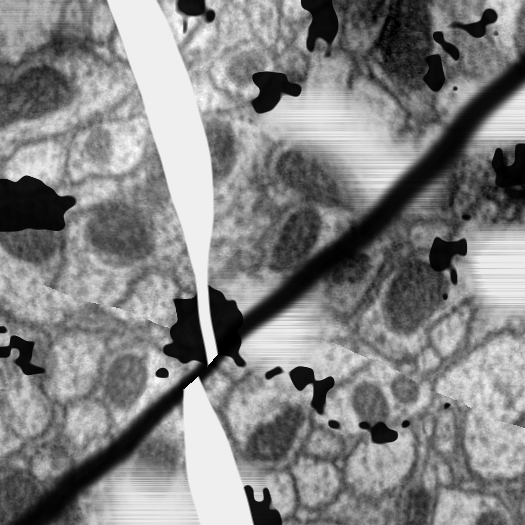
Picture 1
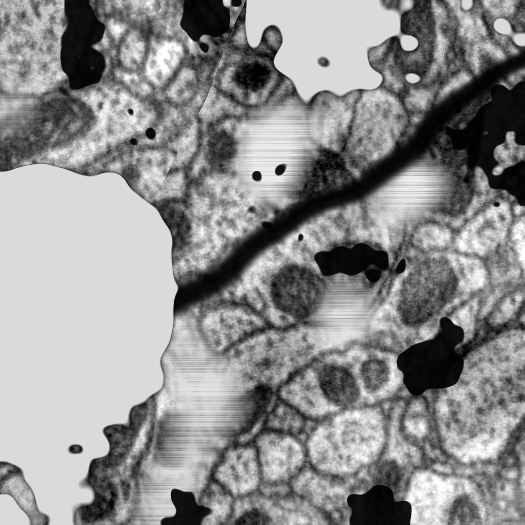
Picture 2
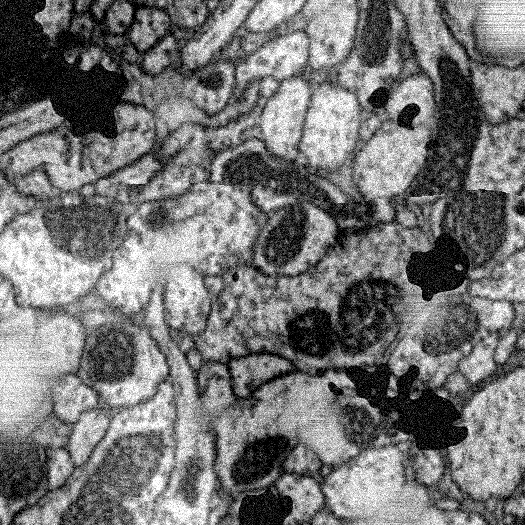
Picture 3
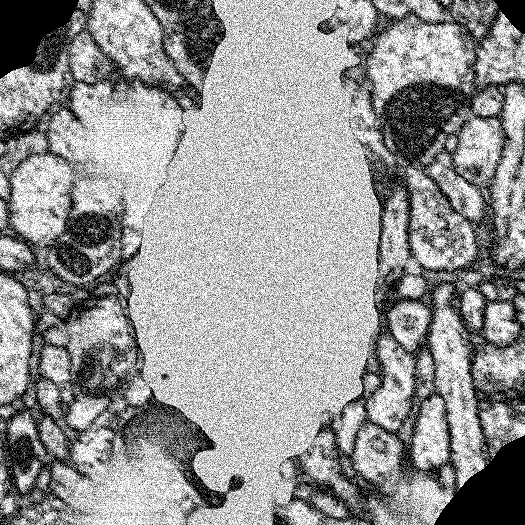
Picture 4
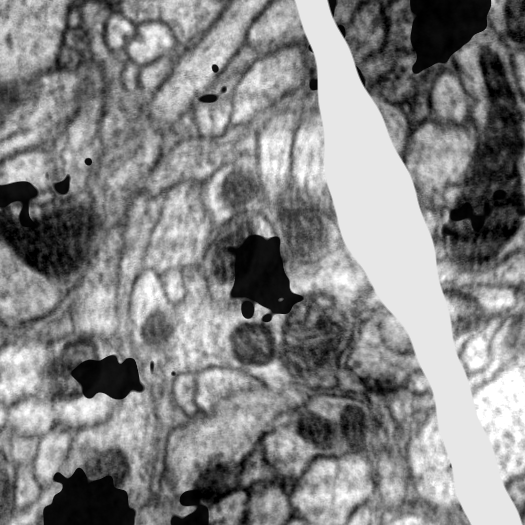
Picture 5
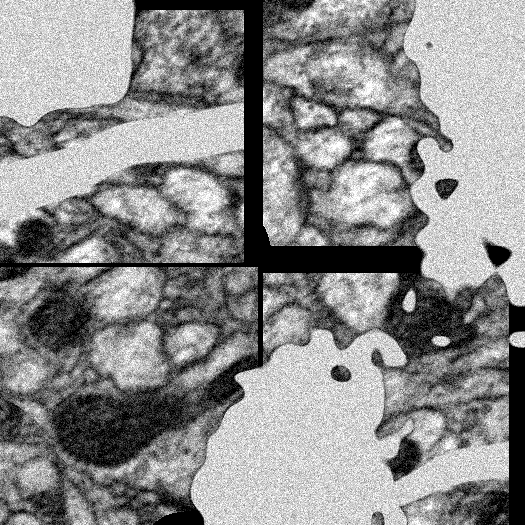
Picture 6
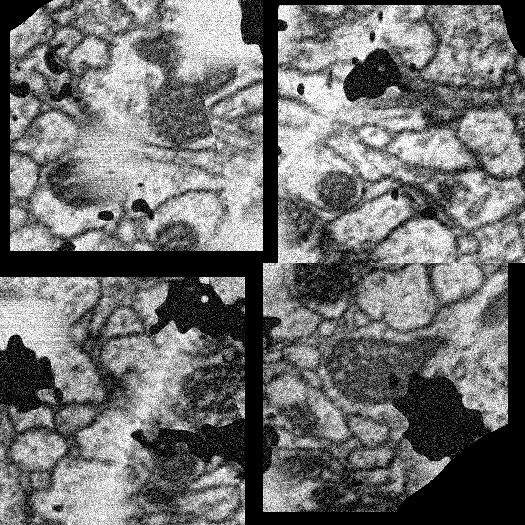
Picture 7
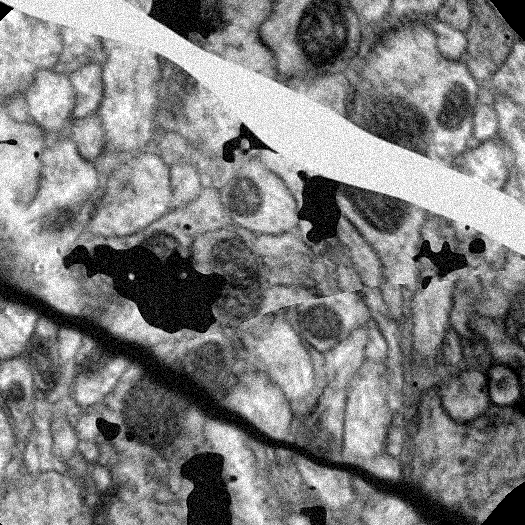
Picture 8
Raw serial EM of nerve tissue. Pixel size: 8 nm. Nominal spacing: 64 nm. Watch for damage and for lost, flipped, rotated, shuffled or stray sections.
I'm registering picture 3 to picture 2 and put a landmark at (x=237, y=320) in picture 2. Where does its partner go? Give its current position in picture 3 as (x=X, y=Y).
(x=261, y=362)

